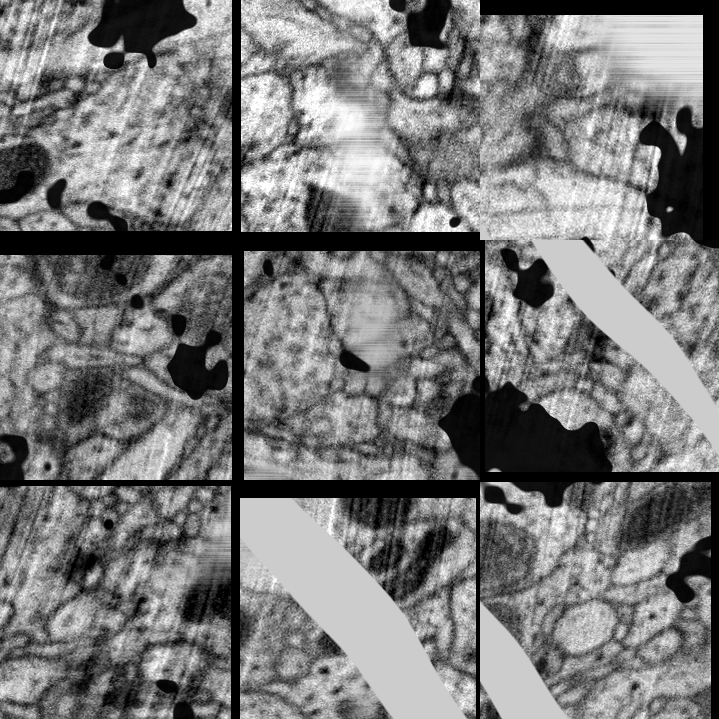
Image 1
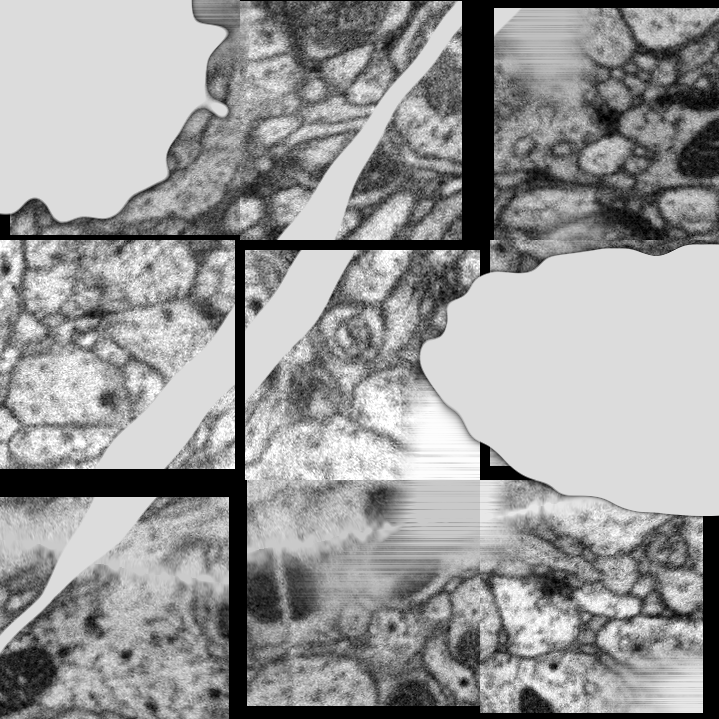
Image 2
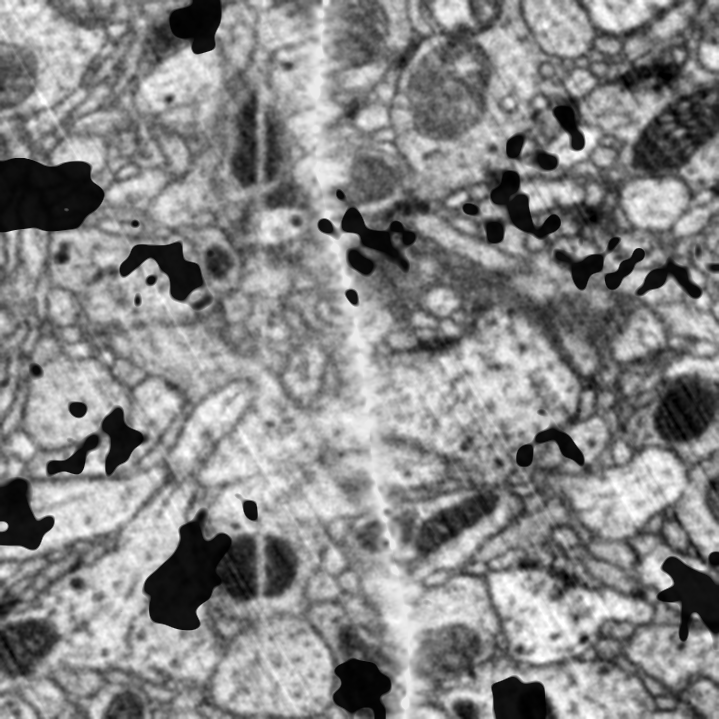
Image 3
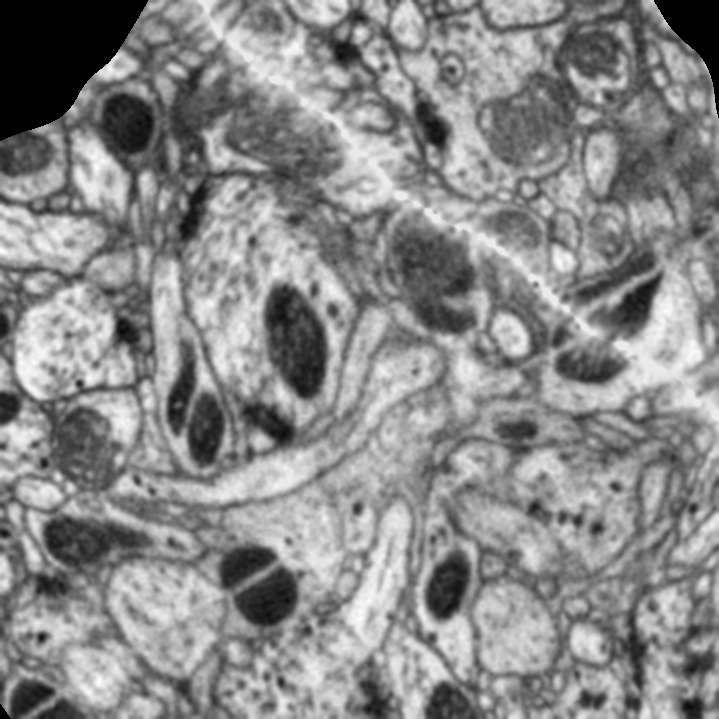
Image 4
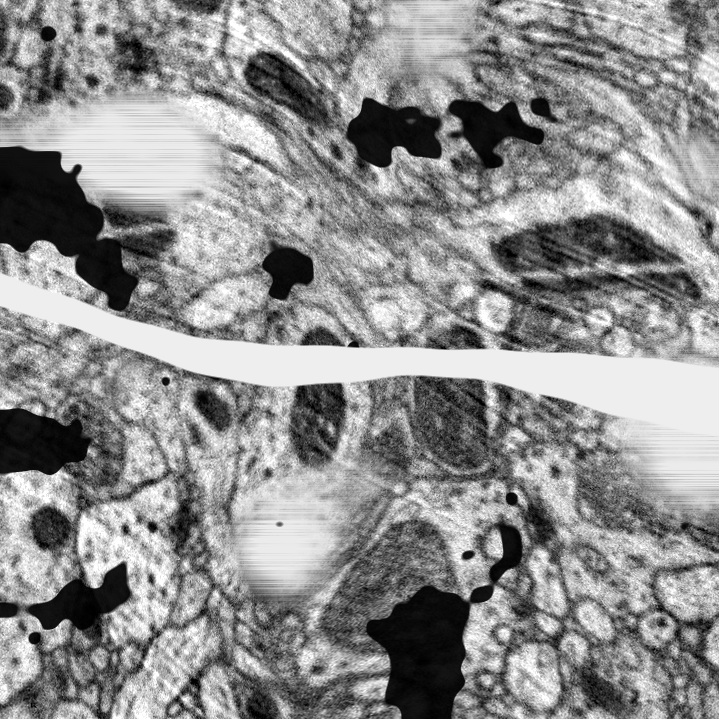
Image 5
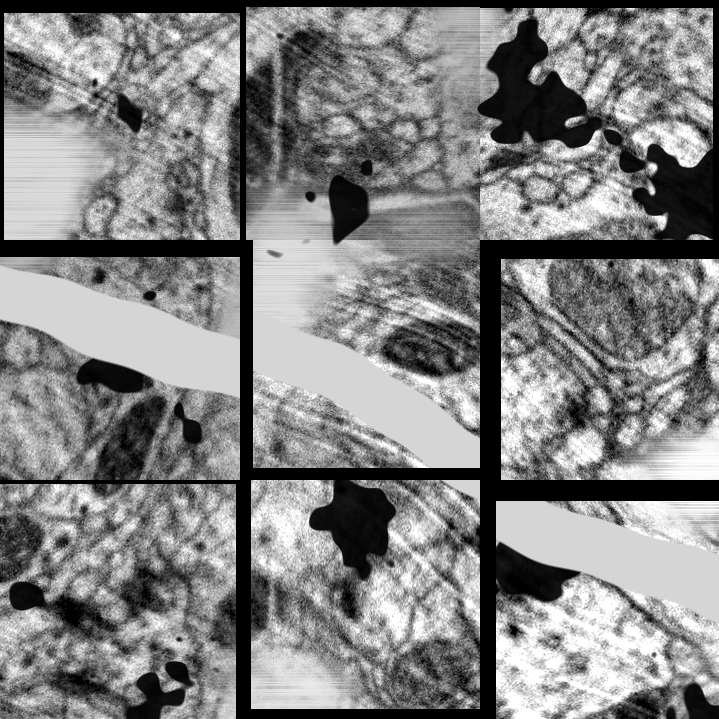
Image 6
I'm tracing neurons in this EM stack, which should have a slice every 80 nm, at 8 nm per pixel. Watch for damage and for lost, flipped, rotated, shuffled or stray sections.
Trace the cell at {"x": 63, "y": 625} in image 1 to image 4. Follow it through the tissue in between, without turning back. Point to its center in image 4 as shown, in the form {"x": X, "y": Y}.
{"x": 407, "y": 28}

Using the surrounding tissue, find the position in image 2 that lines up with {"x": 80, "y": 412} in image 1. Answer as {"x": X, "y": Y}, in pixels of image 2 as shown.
{"x": 290, "y": 168}

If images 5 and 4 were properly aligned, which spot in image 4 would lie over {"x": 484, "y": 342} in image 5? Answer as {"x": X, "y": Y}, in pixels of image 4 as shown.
{"x": 482, "y": 299}

